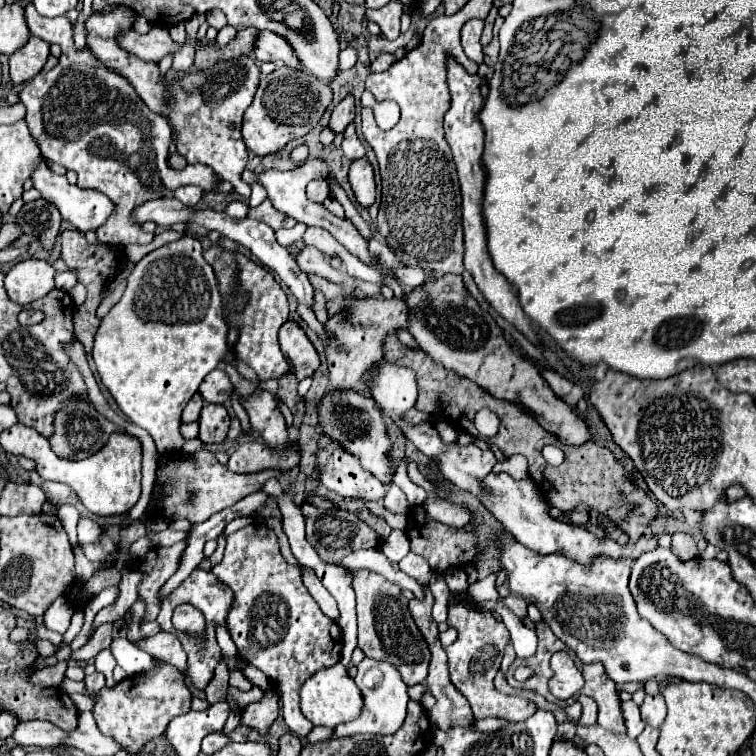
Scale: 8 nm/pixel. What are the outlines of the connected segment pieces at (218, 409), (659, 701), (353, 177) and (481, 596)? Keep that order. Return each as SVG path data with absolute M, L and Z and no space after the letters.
M205 405L199 419L199 439L207 445L225 441L229 421L229 413L223 405Z
M645 695L645 701L641 705L641 719L645 725L651 727L661 727L663 719L667 715L667 705L663 701L663 695Z
M355 159L349 169L349 183L353 187L355 199L361 207L371 207L375 203L375 179L373 179L373 167L371 163L363 159Z
M491 574L487 579L483 581L475 581L471 587L469 587L469 595L479 603L479 601L487 601L487 599L501 599L497 595L497 589L495 589L495 580L497 574Z

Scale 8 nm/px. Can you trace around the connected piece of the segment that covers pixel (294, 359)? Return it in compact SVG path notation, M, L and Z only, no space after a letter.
M287 321L279 329L279 345L283 355L287 357L287 363L291 365L291 371L299 381L311 377L317 371L319 355L313 343L307 339L305 331L295 321Z

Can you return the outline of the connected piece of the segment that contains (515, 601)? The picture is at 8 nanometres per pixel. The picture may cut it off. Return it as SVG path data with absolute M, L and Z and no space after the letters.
M509 595L505 599L501 599L517 617L525 617L527 615L527 601L521 599L521 597L515 597L515 595Z

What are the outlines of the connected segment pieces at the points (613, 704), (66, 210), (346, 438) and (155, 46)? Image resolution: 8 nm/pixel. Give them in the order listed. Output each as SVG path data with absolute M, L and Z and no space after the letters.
M573 659L575 665L583 671L585 677L585 695L593 697L599 705L599 725L603 725L605 729L623 733L625 731L625 723L621 717L621 701L619 695L615 691L615 683L605 675L603 665L593 663L593 665L585 665L579 659Z
M41 159L39 165L33 169L31 181L33 181L33 187L35 187L49 203L53 203L53 205L61 211L63 219L69 221L75 229L79 229L79 231L83 231L83 233L89 231L89 229L97 229L99 225L103 225L103 223L107 221L107 217L109 217L109 215L113 213L113 209L115 209L115 205L113 205L103 193L91 191L91 189L79 189L77 185L69 185L69 183L67 183L67 177L53 173L53 171L49 169L49 165L47 165L45 159Z
M333 389L323 393L317 405L317 413L319 413L319 427L329 441L337 443L339 447L343 447L343 451L359 459L363 469L373 473L385 487L393 483L393 475L397 469L397 463L389 457L393 443L389 441L385 417L373 399L361 395L357 389Z
M153 27L149 33L143 35L135 33L133 29L119 31L115 39L121 49L151 63L159 63L167 53L177 53L181 49L181 45L175 45L171 41L169 31L163 27Z

